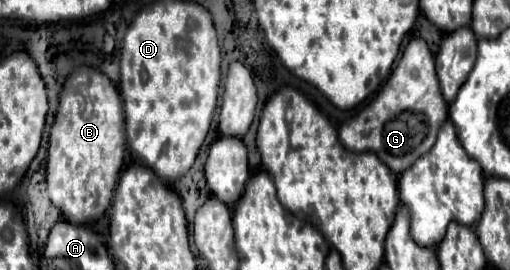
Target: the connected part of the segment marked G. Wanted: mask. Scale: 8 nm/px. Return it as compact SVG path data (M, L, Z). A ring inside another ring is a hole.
M413 35L387 83L365 109L349 117L339 127L339 137L349 151L375 151L381 161L393 169L393 173L403 173L409 169L409 165L413 165L413 161L417 161L435 145L437 133L447 119L449 107L441 93L435 57L425 39Z

